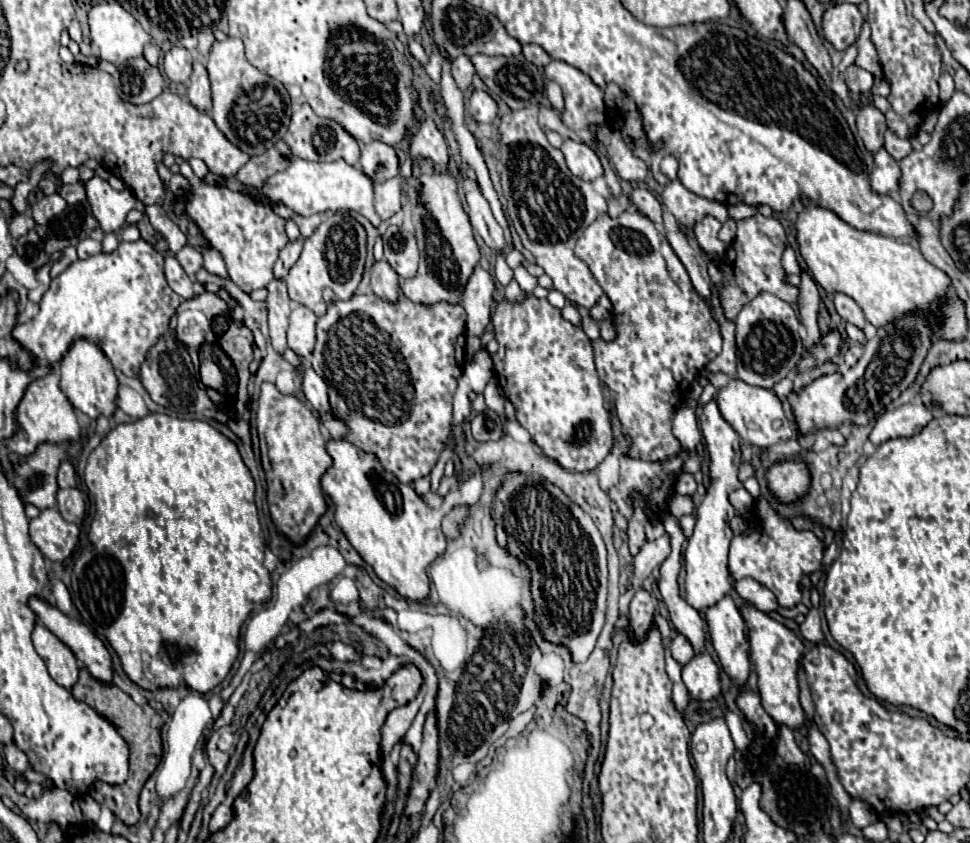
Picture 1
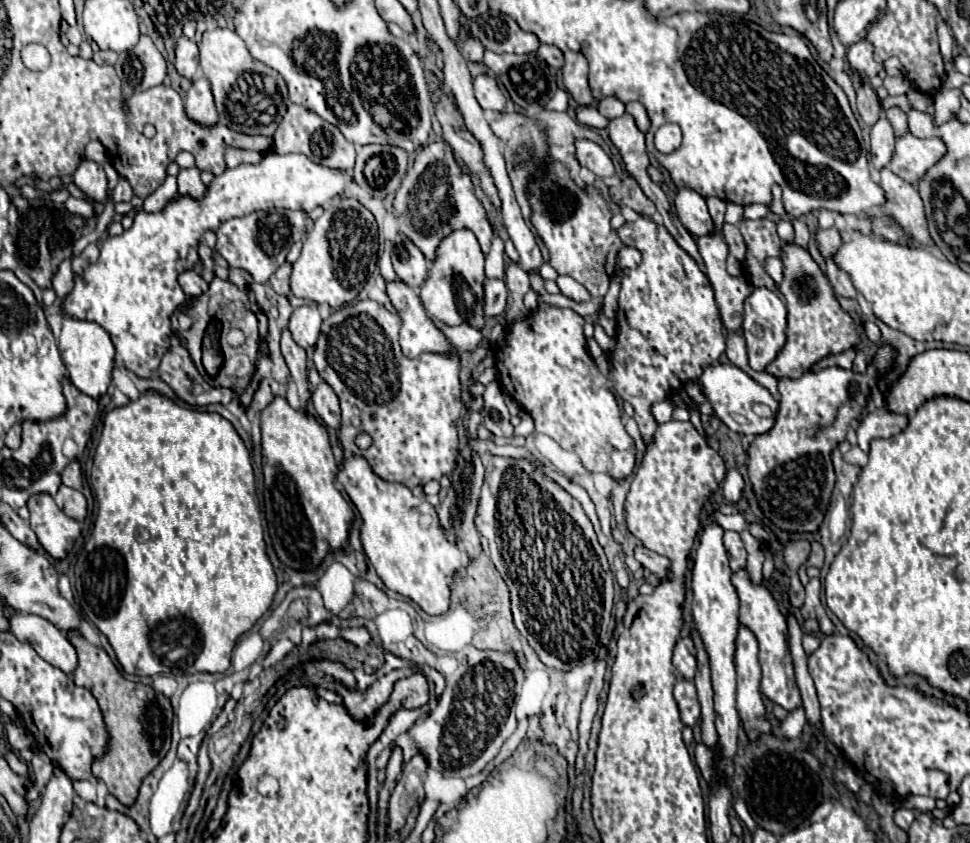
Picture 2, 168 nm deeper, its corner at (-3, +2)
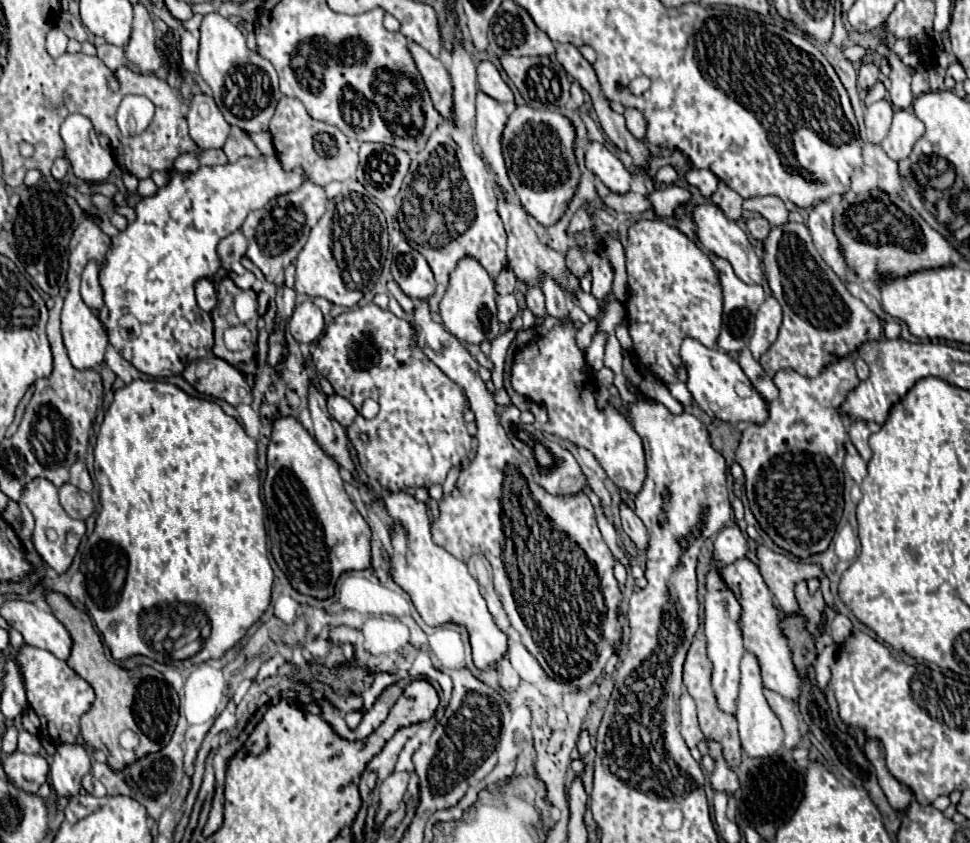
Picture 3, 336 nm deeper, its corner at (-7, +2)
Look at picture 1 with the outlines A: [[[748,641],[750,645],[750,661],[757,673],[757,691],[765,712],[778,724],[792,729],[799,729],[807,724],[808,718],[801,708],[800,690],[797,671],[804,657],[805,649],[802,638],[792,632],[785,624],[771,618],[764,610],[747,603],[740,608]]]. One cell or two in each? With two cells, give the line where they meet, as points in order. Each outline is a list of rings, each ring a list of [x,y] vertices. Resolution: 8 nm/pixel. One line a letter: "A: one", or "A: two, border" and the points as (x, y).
A: one

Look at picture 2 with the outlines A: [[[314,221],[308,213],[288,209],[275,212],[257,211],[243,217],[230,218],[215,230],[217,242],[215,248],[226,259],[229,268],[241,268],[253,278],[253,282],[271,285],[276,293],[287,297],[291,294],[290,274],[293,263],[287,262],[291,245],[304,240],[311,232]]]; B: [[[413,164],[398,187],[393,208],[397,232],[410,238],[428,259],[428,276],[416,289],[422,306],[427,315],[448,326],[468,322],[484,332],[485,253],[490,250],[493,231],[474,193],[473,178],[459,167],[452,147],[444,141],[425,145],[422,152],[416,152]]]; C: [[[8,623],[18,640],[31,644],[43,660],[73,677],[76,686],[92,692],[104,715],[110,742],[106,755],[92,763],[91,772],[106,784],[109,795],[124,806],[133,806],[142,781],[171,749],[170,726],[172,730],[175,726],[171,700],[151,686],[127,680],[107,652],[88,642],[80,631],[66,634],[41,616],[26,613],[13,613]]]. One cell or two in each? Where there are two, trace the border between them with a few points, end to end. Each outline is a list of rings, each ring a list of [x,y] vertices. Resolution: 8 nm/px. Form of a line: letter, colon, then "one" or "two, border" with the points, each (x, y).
A: two, border (286, 260), (269, 277), (268, 283)
B: two, border (484, 253), (469, 228), (457, 228), (438, 243), (435, 247), (434, 257), (428, 260)
C: two, border (67, 634), (77, 658), (77, 665), (73, 676)

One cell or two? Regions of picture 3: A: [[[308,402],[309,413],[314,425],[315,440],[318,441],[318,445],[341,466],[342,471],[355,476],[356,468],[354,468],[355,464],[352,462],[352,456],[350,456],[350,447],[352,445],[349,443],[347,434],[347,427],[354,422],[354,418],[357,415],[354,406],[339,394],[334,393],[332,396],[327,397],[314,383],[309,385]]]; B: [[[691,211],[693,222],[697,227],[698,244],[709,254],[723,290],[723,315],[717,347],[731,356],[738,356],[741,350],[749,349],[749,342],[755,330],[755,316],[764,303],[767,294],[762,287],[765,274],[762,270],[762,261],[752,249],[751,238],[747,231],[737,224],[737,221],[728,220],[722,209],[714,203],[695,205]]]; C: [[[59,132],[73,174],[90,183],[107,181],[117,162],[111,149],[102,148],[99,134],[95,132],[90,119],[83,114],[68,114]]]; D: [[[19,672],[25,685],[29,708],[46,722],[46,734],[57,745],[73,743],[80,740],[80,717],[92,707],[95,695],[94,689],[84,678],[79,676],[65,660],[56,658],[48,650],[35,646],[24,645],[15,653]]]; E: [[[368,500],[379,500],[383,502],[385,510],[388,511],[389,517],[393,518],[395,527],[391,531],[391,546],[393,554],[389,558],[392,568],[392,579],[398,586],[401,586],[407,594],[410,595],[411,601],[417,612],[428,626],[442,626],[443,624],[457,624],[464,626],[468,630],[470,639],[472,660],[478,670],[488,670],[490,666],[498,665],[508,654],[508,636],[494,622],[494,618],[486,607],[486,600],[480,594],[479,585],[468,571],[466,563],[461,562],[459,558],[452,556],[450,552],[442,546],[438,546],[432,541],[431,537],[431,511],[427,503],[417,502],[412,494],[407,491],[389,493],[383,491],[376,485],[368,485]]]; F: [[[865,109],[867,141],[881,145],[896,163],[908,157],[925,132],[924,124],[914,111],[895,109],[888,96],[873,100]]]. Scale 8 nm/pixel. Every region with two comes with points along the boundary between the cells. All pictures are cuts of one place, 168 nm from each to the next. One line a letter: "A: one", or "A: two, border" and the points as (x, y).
A: two, border (327, 397), (327, 412), (346, 429)
B: two, border (709, 255), (722, 257), (744, 282), (761, 285)
C: one
D: one
E: one
F: two, border (894, 108), (891, 123), (881, 144)

